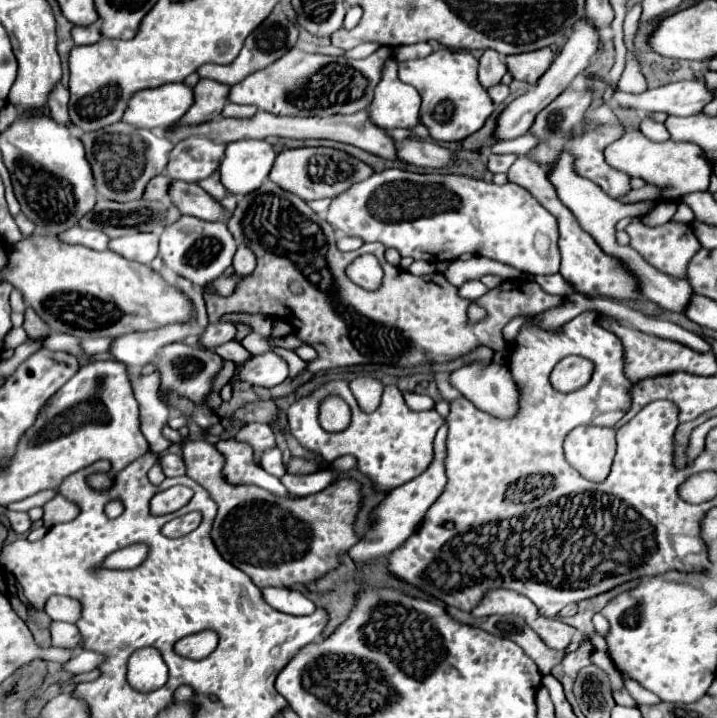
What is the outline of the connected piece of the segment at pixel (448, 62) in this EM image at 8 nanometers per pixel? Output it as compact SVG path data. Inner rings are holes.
M440 48L426 58L398 62L398 78L412 84L422 96L420 122L430 130L434 140L464 140L480 130L486 118L494 112L488 92L478 82L478 60L470 52Z

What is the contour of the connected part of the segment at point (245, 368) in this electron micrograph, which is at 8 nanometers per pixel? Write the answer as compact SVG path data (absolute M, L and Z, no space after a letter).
M274 352L252 356L240 368L240 380L252 386L272 388L288 378L288 364Z

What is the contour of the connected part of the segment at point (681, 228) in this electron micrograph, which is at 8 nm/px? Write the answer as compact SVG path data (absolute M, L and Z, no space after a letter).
M634 222L626 228L628 236L630 236L630 246L652 266L656 266L660 272L676 276L676 278L684 278L686 274L686 266L692 258L692 254L696 254L696 250L700 250L700 242L696 240L692 228L688 224L664 224L664 226L656 226L656 228L648 228L640 222Z

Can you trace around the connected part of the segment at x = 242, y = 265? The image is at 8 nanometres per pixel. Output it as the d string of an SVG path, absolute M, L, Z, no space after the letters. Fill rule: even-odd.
M240 244L238 250L236 250L236 254L234 254L234 264L232 266L234 266L234 270L236 270L238 276L252 274L252 270L256 268L256 256L254 256L254 252L248 246Z

